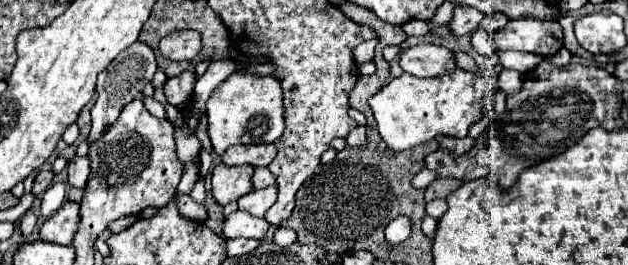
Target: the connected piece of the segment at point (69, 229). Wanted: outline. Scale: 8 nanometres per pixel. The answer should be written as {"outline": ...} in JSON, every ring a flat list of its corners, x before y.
{"outline":[[67,201,55,215,51,215,43,227,41,227,41,239,59,243,59,245,71,245,73,237,79,229,81,217,79,217,79,203]]}

